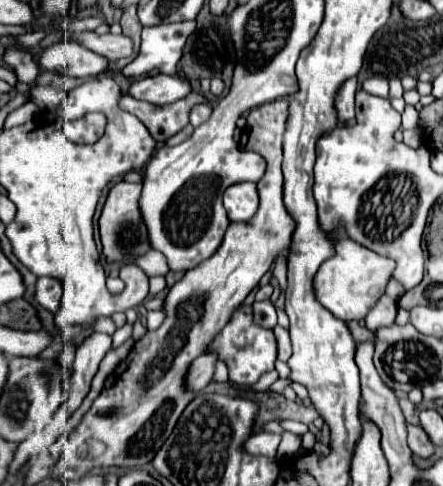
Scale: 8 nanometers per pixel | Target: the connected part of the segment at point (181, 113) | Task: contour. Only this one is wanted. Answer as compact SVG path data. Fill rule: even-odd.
M191 92L189 96L173 104L155 106L149 102L135 100L129 94L123 94L119 98L119 108L135 114L147 126L147 130L157 142L165 142L167 138L175 136L179 130L183 130L189 124L189 110L193 108L195 102L205 102L205 96Z

